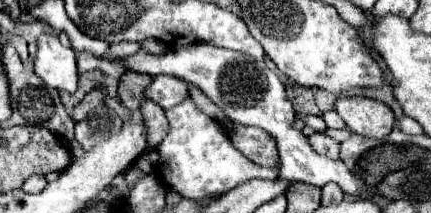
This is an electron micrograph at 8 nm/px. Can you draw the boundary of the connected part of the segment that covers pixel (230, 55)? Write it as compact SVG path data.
M196 43L188 47L178 47L178 49L168 49L162 55L150 55L144 49L138 53L126 57L126 59L114 59L120 63L126 71L138 71L146 73L150 77L156 75L172 75L178 79L184 79L192 85L196 85L204 95L208 95L224 113L230 117L234 123L240 125L254 125L264 131L268 131L280 151L280 173L278 179L284 181L304 181L312 183L316 187L324 187L324 183L338 183L344 193L348 195L376 195L374 187L366 187L362 179L358 179L340 159L326 159L318 153L312 151L312 147L306 143L306 137L302 131L296 131L292 127L294 123L294 109L292 103L286 97L284 83L278 79L278 75L262 63L262 59L254 59L250 55L232 51L232 49L222 49L216 45L206 45L206 43Z

